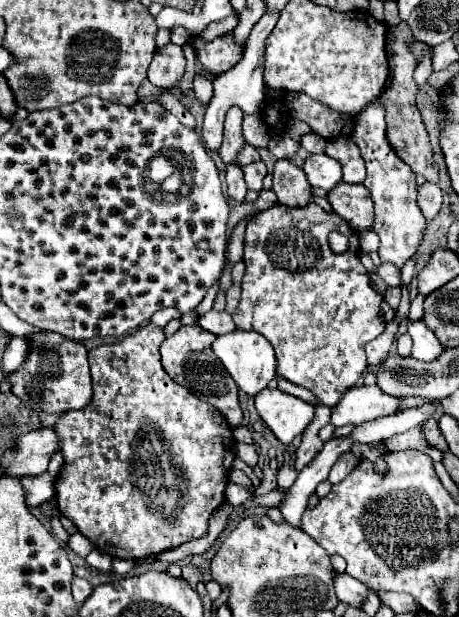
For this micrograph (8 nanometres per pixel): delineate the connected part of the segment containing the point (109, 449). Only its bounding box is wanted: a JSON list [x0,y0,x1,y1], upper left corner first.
[55,323,235,559]

